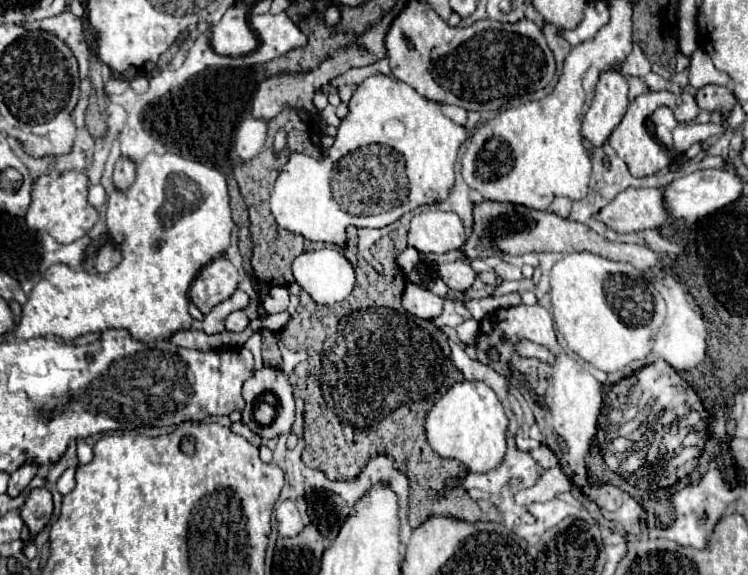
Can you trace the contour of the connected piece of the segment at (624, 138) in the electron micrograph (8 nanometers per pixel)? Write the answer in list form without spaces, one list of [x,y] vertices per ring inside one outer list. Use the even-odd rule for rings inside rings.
[[[659,91],[659,93],[645,93],[645,95],[639,95],[635,101],[629,103],[627,107],[627,113],[623,117],[623,121],[617,125],[617,129],[611,133],[609,137],[609,145],[617,151],[619,157],[625,159],[631,175],[635,177],[647,177],[647,175],[653,175],[657,171],[661,171],[663,167],[669,165],[669,157],[661,151],[659,143],[653,139],[649,127],[647,127],[647,121],[649,121],[649,115],[661,107],[661,105],[667,105],[671,109],[681,109],[681,111],[693,111],[695,109],[695,117],[697,113],[701,111],[693,99],[693,95],[675,95],[671,91]],[[681,99],[681,101],[679,101]]]

